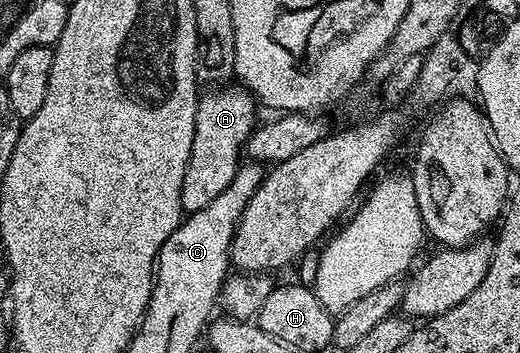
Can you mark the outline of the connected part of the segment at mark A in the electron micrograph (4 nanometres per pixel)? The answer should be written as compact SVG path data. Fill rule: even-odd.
M223 85L218 89L208 90L211 92L204 94L197 105L193 149L189 153L185 181L181 185L181 205L184 212L205 209L209 201L215 200L221 193L225 193L225 189L229 189L229 181L233 181L240 166L241 152L246 148L247 138L257 126L257 103L251 92L239 85L231 86Z

